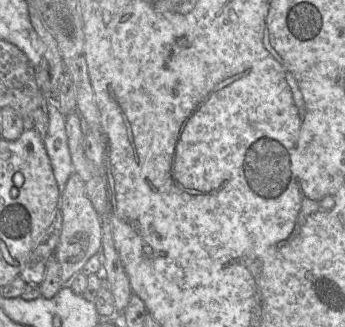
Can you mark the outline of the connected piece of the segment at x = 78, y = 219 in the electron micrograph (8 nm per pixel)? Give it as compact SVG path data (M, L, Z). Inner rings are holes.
M74 172L64 187L59 200L62 213L62 230L54 255L60 265L62 286L81 272L86 262L95 254L101 254L102 228L101 216L90 201L84 181Z

